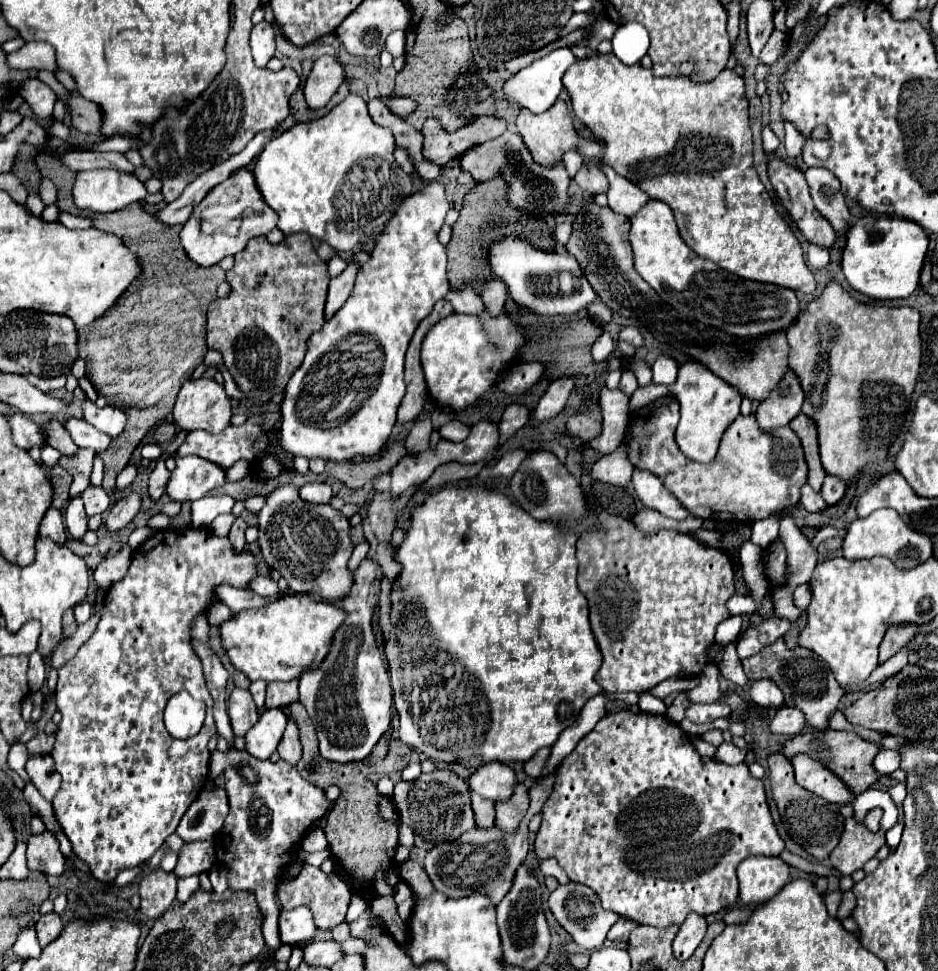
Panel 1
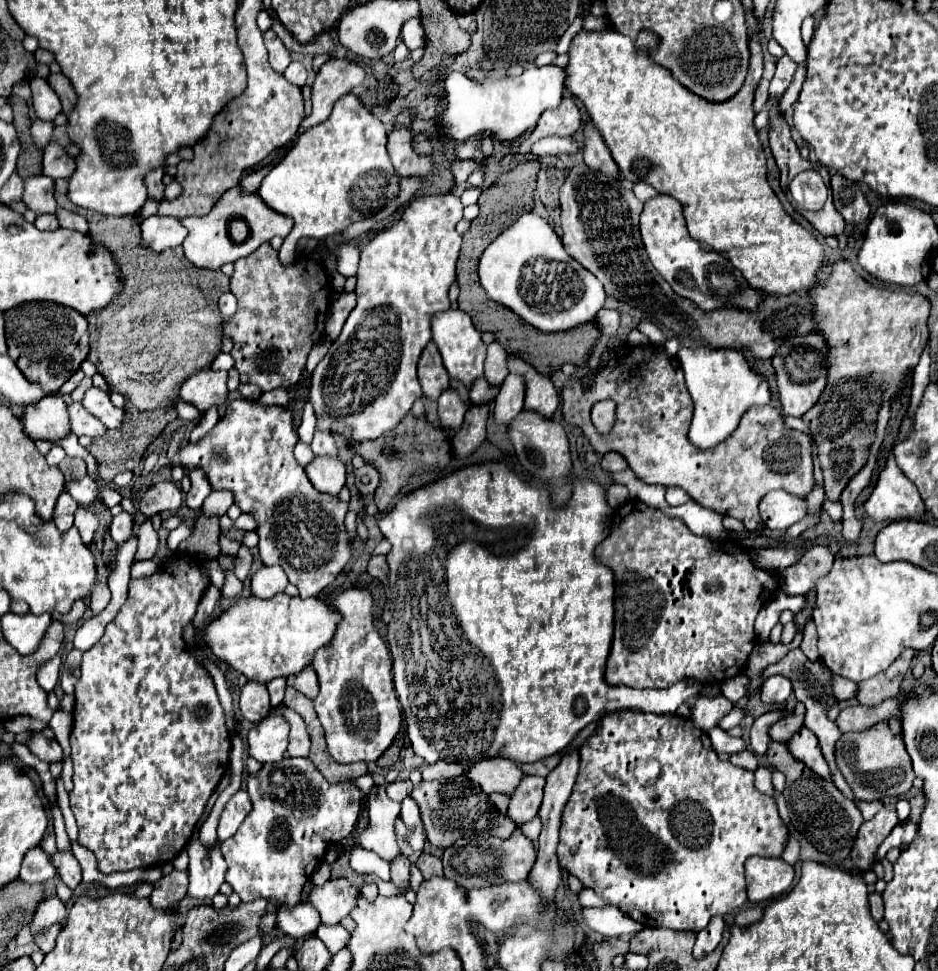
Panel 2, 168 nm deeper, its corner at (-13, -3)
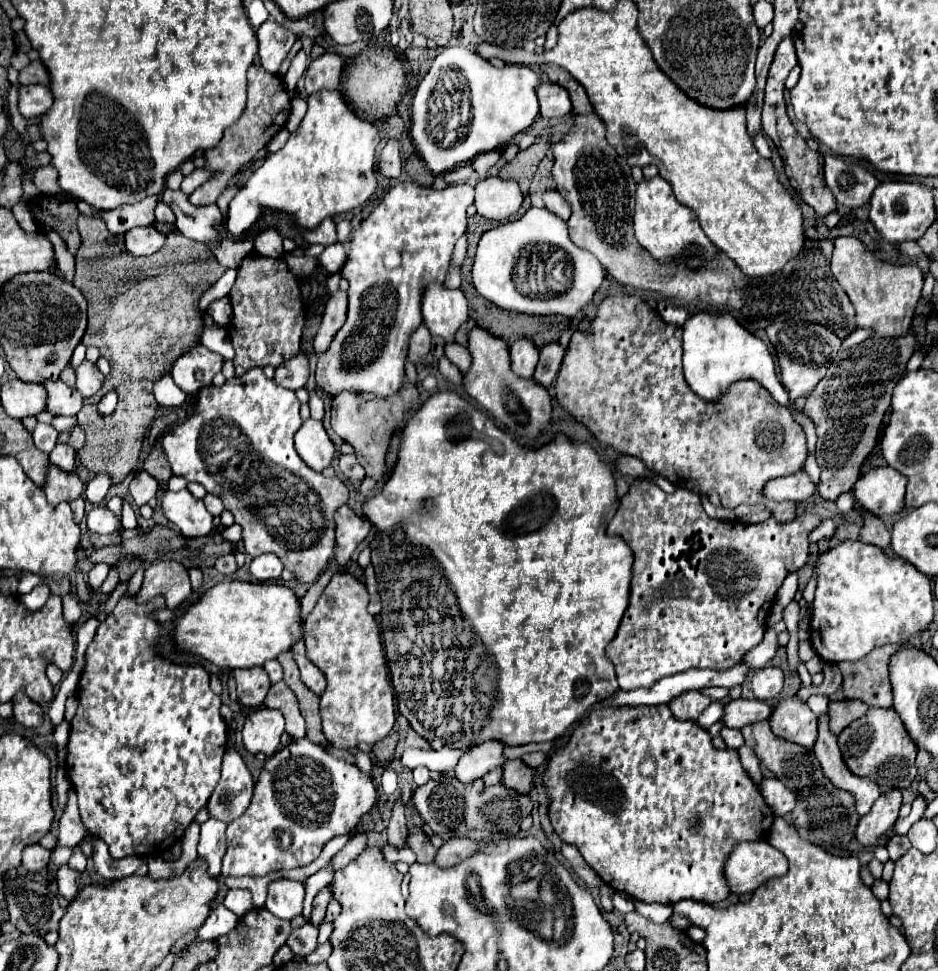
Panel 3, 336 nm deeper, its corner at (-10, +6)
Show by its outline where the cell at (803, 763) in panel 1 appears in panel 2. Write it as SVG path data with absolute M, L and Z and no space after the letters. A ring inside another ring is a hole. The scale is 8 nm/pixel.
M802 729L798 735L794 735L788 743L788 749L790 753L802 761L808 769L812 769L818 777L826 779L826 781L832 781L832 773L830 773L830 767L826 763L826 759L822 757L822 751L818 747L818 739L810 733L810 729Z

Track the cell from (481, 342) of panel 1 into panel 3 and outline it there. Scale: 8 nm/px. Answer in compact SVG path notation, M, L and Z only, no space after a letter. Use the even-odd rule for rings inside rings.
M431 282L427 290L423 290L421 316L433 336L453 342L453 334L469 318L467 298L459 288L447 288L445 284Z

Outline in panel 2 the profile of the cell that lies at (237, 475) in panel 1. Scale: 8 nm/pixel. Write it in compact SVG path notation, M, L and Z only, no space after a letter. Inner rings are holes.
M212 491L212 495L206 499L206 503L202 505L202 511L206 515L224 515L228 511L228 507L234 503L234 493L232 491Z

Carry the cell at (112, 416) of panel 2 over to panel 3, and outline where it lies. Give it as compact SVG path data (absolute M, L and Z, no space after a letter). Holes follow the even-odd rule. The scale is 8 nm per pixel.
M83 360L77 368L75 368L75 376L77 376L77 390L81 392L81 396L93 396L99 392L99 388L103 386L103 374L99 372L99 368L95 364L91 364L89 360Z

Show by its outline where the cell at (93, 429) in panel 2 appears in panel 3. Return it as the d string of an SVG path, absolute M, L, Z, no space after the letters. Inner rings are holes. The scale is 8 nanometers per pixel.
M45 380L47 412L53 416L77 416L83 408L83 398L77 388L67 386L61 380Z

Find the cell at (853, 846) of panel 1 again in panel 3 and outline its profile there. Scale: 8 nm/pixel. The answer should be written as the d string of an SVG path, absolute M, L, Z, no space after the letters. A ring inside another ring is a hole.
M901 790L883 792L875 800L871 810L859 820L857 832L855 832L857 840L863 846L875 844L887 830L893 828L897 816L899 816L899 808L901 808Z

